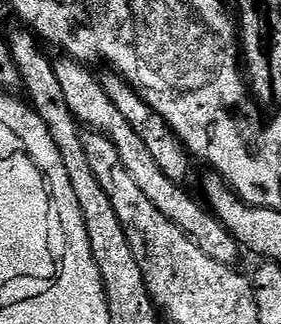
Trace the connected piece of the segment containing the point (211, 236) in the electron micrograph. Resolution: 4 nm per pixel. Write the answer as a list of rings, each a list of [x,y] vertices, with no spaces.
[[[63,56],[60,59],[55,62],[57,80],[75,119],[94,133],[103,134],[113,140],[113,144],[117,144],[117,152],[121,152],[121,162],[125,164],[125,168],[129,168],[129,174],[136,181],[137,188],[141,188],[141,192],[149,196],[149,200],[156,205],[157,212],[165,216],[165,220],[177,224],[177,228],[181,228],[181,232],[185,232],[185,236],[189,236],[189,240],[193,240],[193,244],[197,244],[197,248],[201,248],[201,252],[205,252],[209,260],[217,260],[217,264],[235,266],[241,253],[238,240],[217,221],[198,197],[195,199],[193,195],[187,194],[186,185],[169,180],[169,176],[165,176],[165,172],[157,168],[157,160],[153,160],[149,148],[145,148],[141,141],[141,136],[137,136],[136,130],[129,125],[129,120],[125,120],[123,113],[113,105],[113,100],[109,100],[100,75],[95,75],[90,65],[75,58]]]

